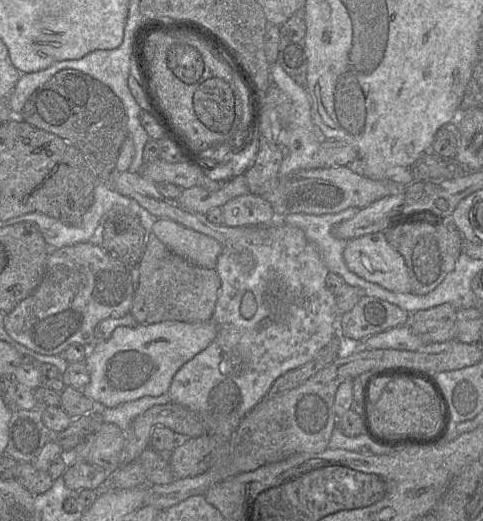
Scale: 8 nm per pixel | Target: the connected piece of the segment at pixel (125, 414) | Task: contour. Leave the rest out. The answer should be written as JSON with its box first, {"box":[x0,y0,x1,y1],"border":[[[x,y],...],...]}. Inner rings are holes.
{"box":[99,392,171,433],"border":[[[169,392],[156,397],[144,396],[112,408],[99,407],[99,409],[103,416],[103,423],[115,424],[125,433],[138,416],[154,406],[168,403],[171,403]]]}

